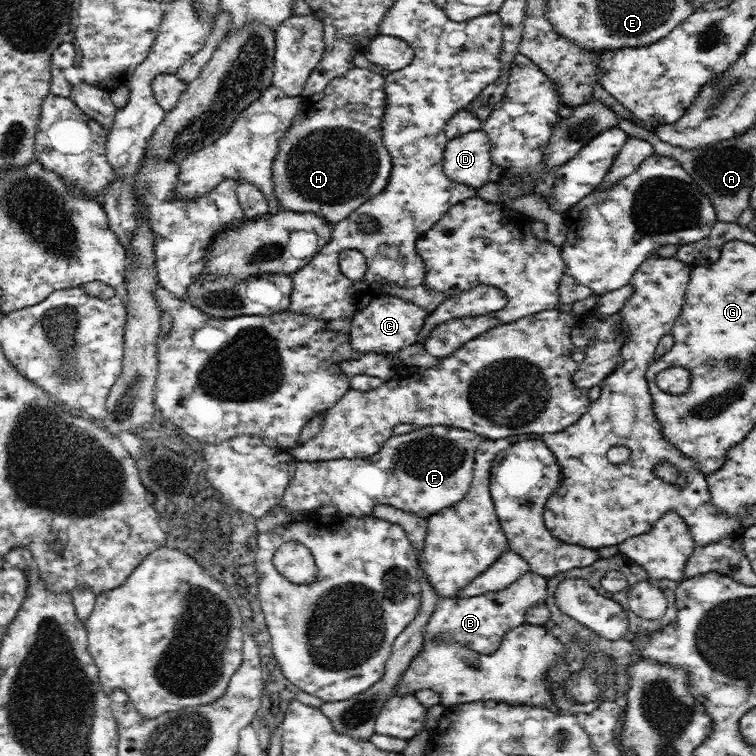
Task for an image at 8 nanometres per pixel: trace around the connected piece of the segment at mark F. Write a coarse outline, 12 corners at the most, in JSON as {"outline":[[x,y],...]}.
{"outline":[[446,425],[368,458],[297,462],[280,502],[428,519],[470,491],[484,438]]}

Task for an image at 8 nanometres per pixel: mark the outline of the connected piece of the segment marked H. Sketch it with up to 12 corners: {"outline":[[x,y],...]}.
{"outline":[[385,76],[302,97],[272,165],[284,209],[335,225],[384,192]]}

